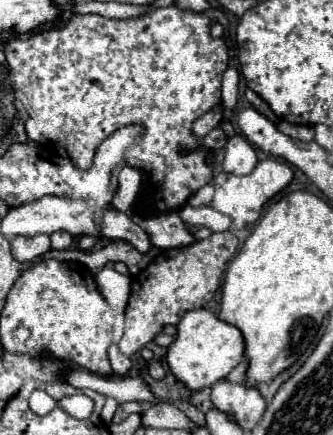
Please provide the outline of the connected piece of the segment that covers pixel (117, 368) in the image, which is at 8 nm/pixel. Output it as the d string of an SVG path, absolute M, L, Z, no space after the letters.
M112 345L108 349L108 359L110 359L110 365L112 365L112 373L110 373L112 377L124 377L132 367L132 359L122 355L116 345Z

